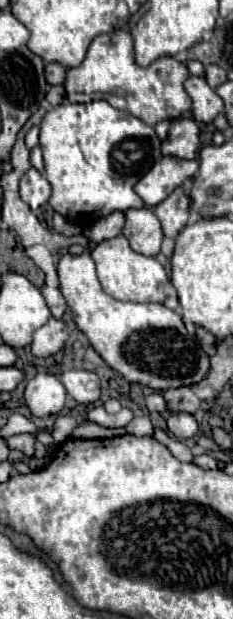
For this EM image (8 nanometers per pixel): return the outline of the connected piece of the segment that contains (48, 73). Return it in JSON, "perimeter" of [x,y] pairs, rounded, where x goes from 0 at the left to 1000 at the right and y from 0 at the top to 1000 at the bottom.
{"perimeter":[[[202,102],[193,105],[193,128],[210,137],[262,137],[279,131],[279,108],[262,108],[253,102]]]}

